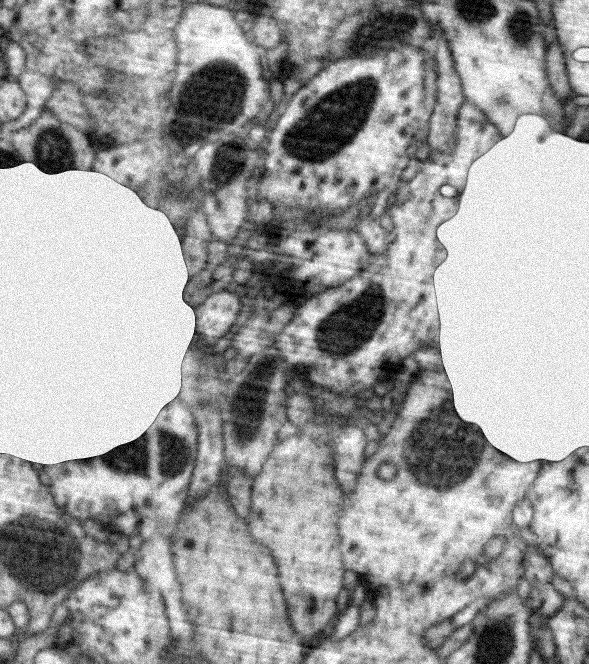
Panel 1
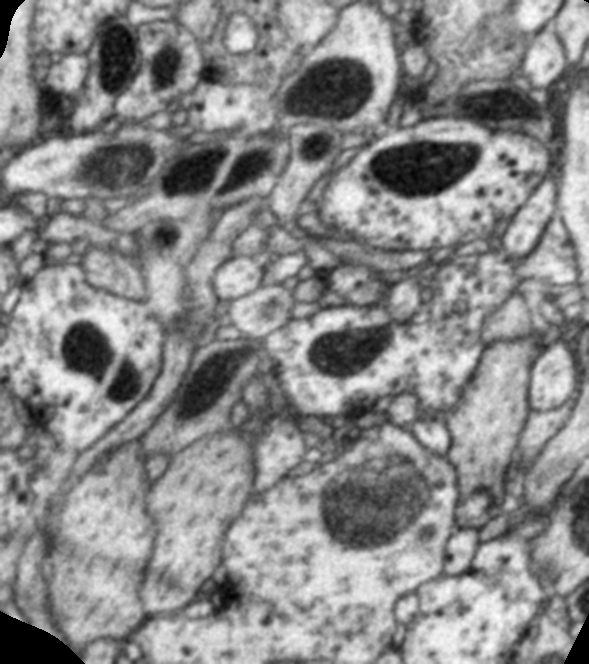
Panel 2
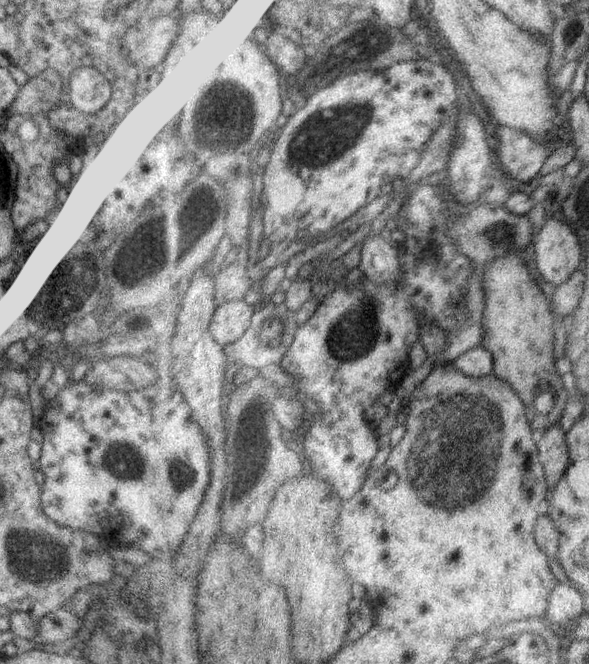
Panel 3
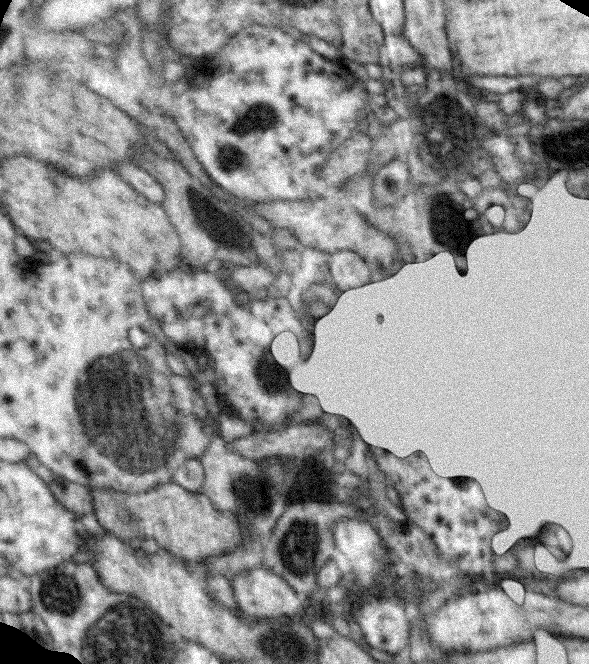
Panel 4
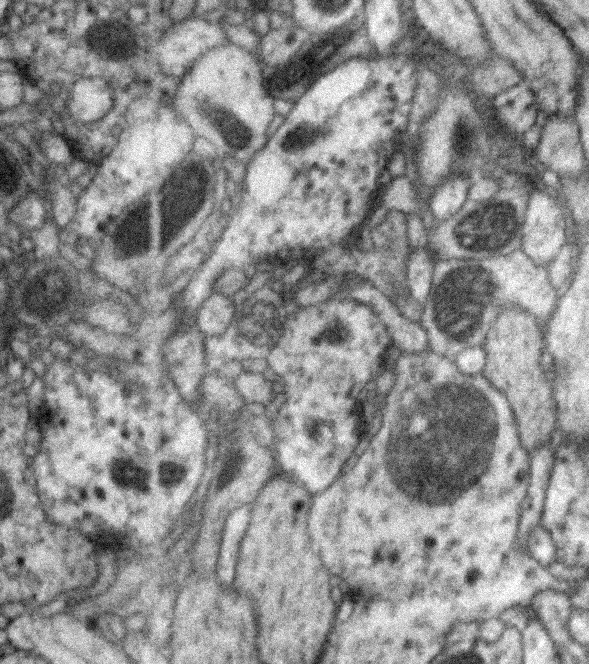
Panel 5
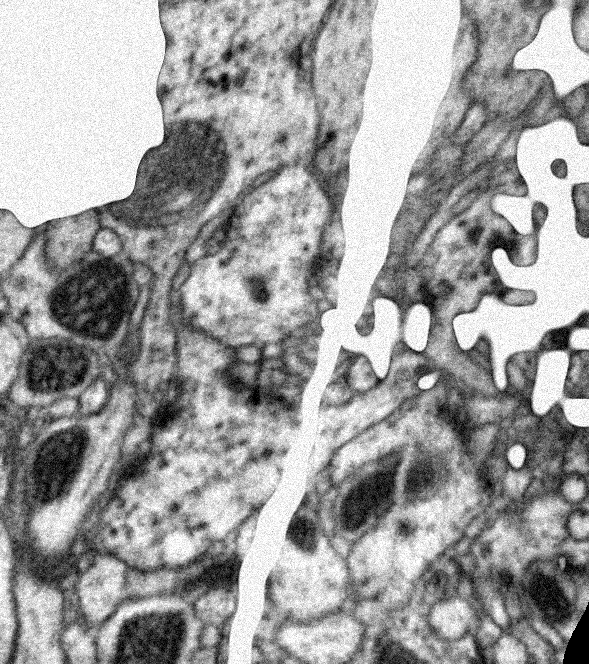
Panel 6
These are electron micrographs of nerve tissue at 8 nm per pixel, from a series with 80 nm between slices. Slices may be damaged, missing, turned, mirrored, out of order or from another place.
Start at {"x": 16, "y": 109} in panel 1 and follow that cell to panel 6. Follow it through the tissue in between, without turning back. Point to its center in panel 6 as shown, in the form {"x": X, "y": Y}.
{"x": 511, "y": 656}

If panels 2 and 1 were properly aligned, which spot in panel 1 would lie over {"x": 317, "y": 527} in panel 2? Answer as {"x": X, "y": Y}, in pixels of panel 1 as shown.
{"x": 409, "y": 491}

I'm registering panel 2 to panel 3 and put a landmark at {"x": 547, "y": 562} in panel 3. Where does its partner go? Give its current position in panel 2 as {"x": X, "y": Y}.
{"x": 394, "y": 635}

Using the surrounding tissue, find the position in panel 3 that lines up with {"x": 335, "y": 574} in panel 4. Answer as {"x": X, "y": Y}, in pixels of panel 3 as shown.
{"x": 508, "y": 197}

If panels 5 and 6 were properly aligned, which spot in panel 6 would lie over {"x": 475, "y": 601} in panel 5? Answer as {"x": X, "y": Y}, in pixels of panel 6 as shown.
{"x": 197, "y": 20}

